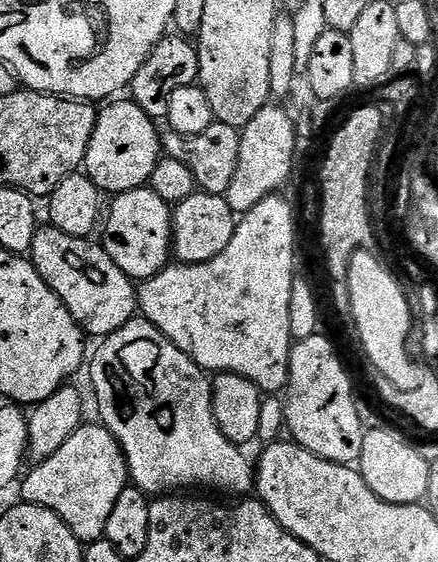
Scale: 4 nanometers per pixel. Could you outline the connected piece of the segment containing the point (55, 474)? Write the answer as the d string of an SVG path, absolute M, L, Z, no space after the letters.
M82 424L71 440L67 440L67 444L55 452L55 456L36 463L32 467L34 470L30 474L28 471L20 483L22 503L42 506L55 512L55 516L59 516L63 524L71 528L77 541L82 544L104 539L107 516L111 516L115 500L119 500L130 481L129 465L125 463L121 445L104 424L96 425Z

